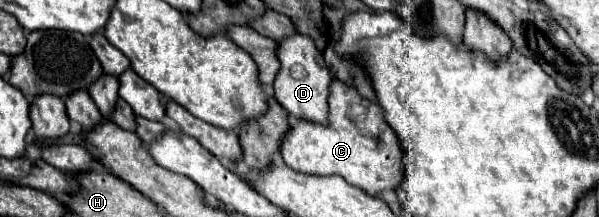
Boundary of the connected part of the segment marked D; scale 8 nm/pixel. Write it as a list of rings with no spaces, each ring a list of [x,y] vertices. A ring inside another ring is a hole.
[[[299,32],[285,36],[283,40],[277,42],[277,58],[281,62],[281,68],[273,82],[275,100],[293,118],[327,124],[327,108],[329,108],[327,96],[329,96],[331,72],[329,72],[327,64],[323,64],[323,54],[315,48],[315,42],[309,36],[303,36]]]

